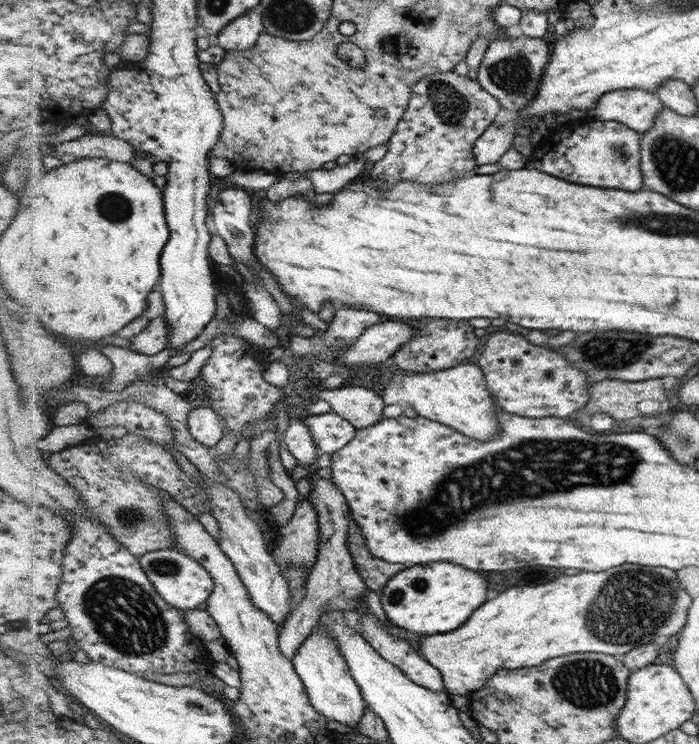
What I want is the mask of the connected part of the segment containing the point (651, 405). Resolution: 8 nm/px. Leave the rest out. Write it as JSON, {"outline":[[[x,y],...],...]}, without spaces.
{"outline":[[[604,379],[592,383],[588,390],[588,404],[582,411],[578,411],[576,419],[589,417],[593,414],[604,412],[615,420],[628,420],[638,417],[640,413],[648,412],[651,416],[661,417],[671,412],[671,403],[667,399],[666,390],[662,379],[644,379],[640,382],[626,382],[618,379]]]}

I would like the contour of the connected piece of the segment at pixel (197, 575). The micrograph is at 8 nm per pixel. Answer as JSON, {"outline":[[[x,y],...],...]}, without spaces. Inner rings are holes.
{"outline":[[[176,548],[157,550],[145,554],[140,559],[144,570],[147,570],[148,576],[160,594],[163,594],[169,603],[176,606],[176,609],[182,611],[199,609],[202,604],[211,600],[216,588],[216,581],[211,571],[203,563],[188,556],[182,550]]]}

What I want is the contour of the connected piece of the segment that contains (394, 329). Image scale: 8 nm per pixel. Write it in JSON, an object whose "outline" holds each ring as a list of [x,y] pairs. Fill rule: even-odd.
{"outline":[[[384,321],[369,326],[362,335],[350,346],[340,345],[340,349],[346,348],[344,354],[345,364],[350,366],[370,366],[371,364],[384,365],[389,363],[392,354],[396,353],[402,345],[410,343],[414,336],[414,327],[409,323]]]}

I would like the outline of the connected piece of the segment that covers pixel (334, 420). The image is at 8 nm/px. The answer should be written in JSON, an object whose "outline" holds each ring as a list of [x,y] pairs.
{"outline":[[[334,411],[326,414],[308,415],[306,423],[320,454],[337,452],[352,441],[357,433],[357,429],[350,421],[340,417]]]}

